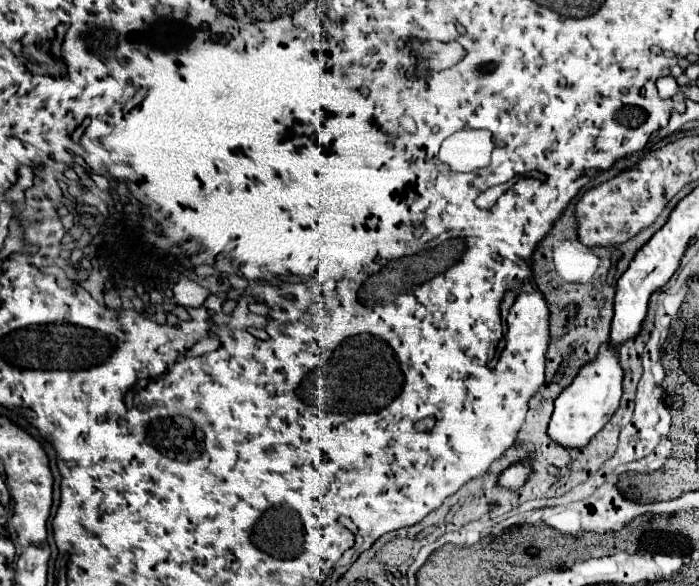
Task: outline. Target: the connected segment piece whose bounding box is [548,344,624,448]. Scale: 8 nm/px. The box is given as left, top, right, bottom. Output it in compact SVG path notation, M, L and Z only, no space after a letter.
M600 346L594 362L580 368L576 380L554 400L554 414L548 426L548 438L562 448L582 448L596 436L612 418L622 396L622 368L618 364L618 350Z

